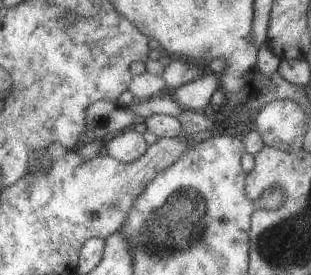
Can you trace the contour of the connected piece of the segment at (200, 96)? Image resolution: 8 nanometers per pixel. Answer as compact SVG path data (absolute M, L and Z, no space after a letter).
M209 71L202 78L181 85L171 92L184 108L202 111L207 105L211 105L213 93L220 90L221 74Z

